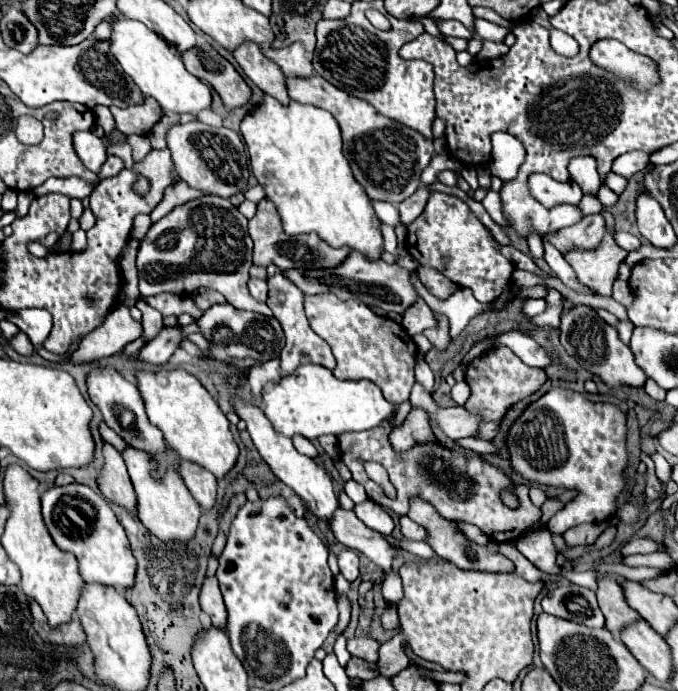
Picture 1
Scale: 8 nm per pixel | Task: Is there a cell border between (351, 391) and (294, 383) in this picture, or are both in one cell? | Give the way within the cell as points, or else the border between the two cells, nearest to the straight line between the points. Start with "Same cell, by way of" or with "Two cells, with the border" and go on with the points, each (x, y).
Same cell, by way of (322, 394)

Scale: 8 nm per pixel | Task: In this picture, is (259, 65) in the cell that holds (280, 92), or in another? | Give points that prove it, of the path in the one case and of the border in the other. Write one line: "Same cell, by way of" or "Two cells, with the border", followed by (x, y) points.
Same cell, by way of (265, 82)

